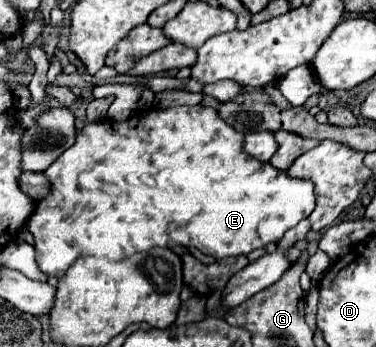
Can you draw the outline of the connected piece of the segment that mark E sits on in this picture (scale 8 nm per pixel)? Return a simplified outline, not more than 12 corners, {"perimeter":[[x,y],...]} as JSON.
{"perimeter":[[215,108],[87,124],[29,218],[41,272],[283,238],[315,184]]}

